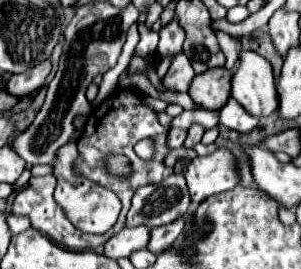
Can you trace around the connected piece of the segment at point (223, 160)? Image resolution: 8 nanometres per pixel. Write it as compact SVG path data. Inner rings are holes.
M217 149L211 155L195 157L185 173L191 201L199 205L209 195L229 191L239 185L239 157L229 149Z

